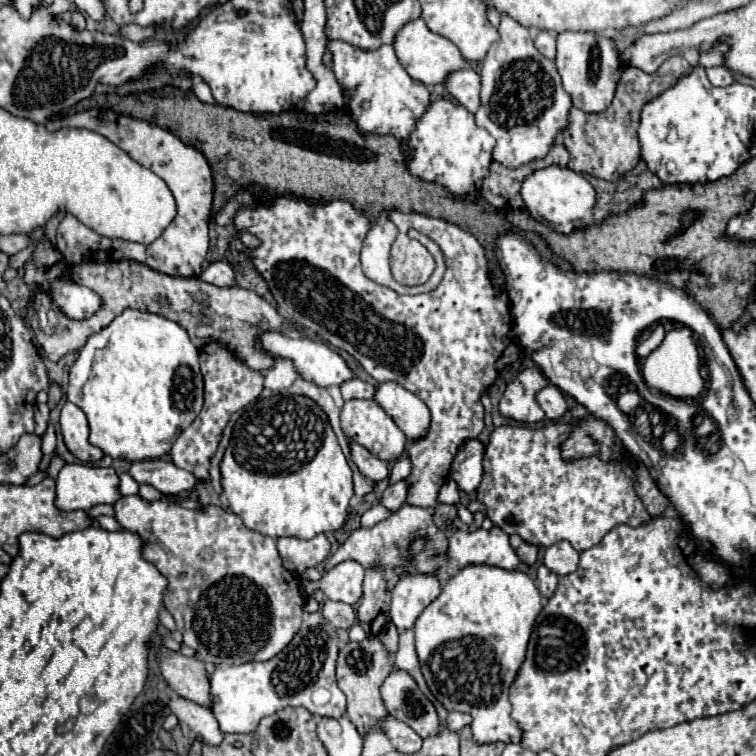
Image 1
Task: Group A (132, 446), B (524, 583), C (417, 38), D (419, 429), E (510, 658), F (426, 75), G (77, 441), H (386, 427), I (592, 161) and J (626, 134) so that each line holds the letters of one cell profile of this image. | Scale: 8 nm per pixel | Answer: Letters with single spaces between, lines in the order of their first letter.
A
B E
C F
D
G
H
I J

